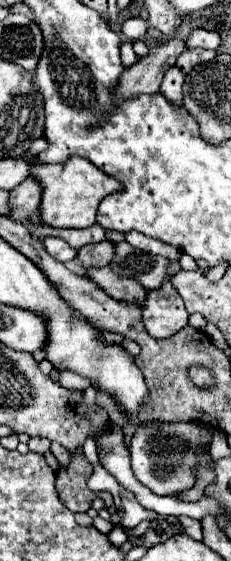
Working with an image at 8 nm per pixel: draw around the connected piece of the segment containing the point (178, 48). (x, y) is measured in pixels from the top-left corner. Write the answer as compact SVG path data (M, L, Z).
M182 22L176 28L176 34L168 40L158 42L156 46L150 48L146 58L140 58L134 66L126 68L122 74L122 80L118 84L118 100L138 96L138 94L154 94L160 90L160 82L164 72L174 66L176 58L182 54L186 48L186 40L192 30L198 26L192 22Z

